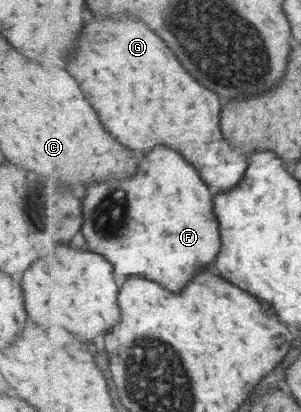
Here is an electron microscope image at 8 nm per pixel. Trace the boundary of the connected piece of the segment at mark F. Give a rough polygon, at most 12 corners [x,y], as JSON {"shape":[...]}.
{"shape":[[157,147],[89,189],[83,233],[117,275],[181,292],[221,256],[209,185]]}

